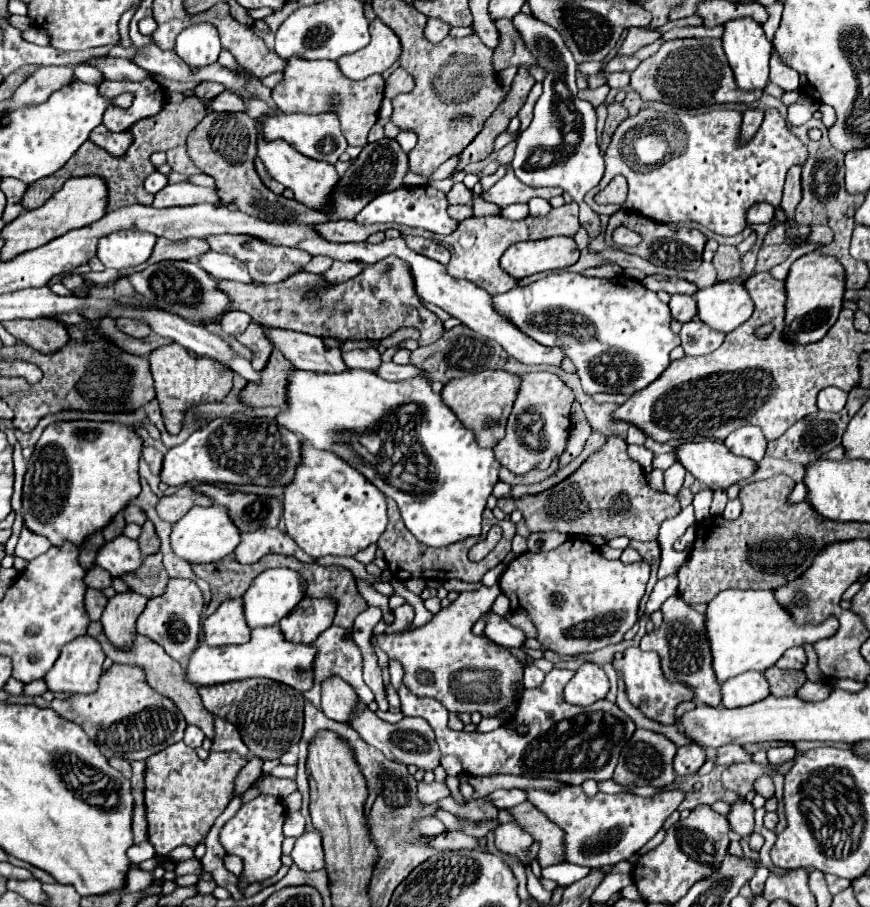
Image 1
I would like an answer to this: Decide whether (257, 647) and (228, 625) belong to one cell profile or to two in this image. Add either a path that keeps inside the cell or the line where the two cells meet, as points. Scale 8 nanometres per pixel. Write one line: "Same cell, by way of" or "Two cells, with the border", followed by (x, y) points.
Two cells, with the border (201, 643), (213, 647), (245, 644), (246, 642), (249, 642), (251, 629)

